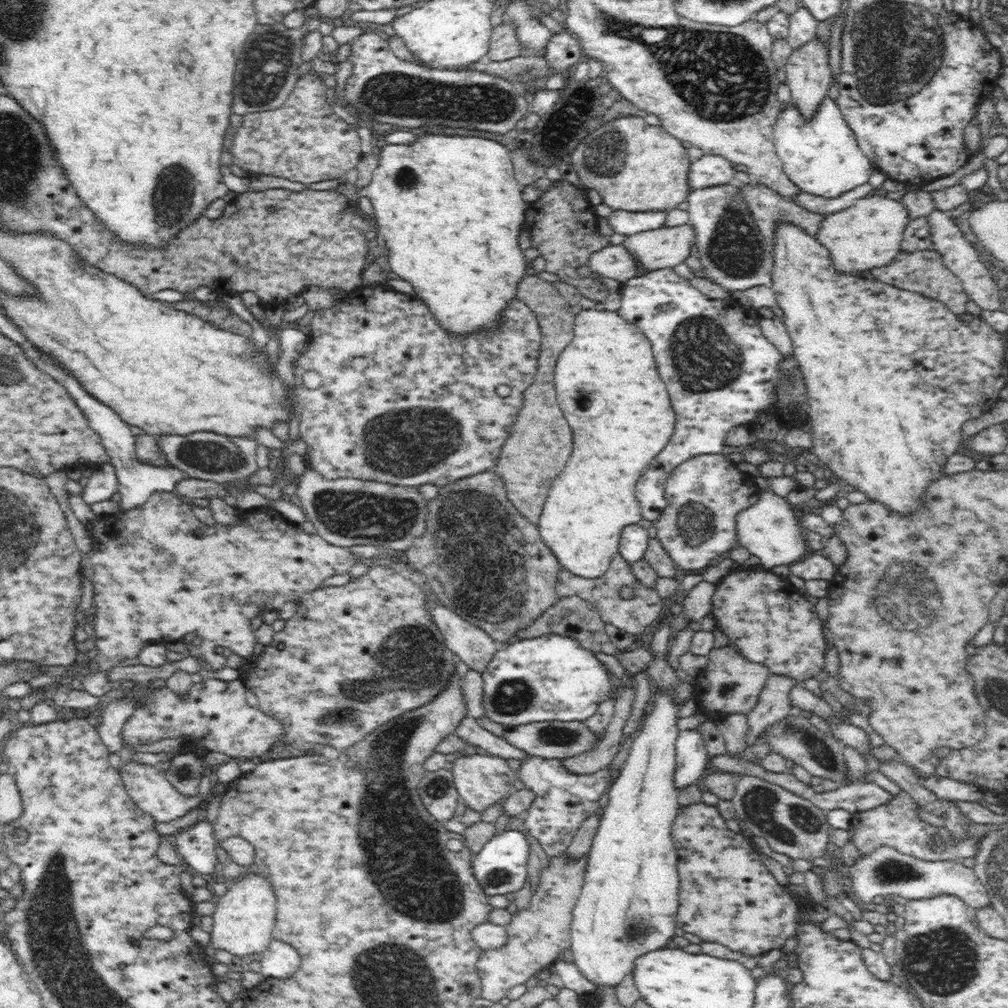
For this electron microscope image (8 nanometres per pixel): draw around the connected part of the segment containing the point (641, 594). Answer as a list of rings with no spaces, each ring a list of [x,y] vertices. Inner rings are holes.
[[[619,553],[612,557],[608,570],[601,577],[584,578],[562,568],[557,580],[555,590],[558,598],[578,596],[582,600],[591,602],[600,614],[602,622],[612,624],[630,634],[642,634],[644,628],[650,626],[658,618],[660,612],[664,611],[661,596],[655,589],[642,586],[642,583],[632,573],[630,562],[624,560]],[[623,586],[633,588],[634,596],[631,599],[624,599],[620,596],[620,588]]]

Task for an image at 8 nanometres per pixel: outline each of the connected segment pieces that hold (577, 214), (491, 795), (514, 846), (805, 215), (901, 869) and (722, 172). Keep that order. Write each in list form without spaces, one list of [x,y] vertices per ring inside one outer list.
[[[565,178],[552,181],[548,190],[538,201],[529,204],[525,212],[532,246],[539,250],[540,256],[546,261],[544,271],[558,275],[562,282],[572,285],[590,299],[590,303],[602,302],[608,294],[606,286],[596,276],[579,276],[576,271],[578,267],[588,264],[592,253],[611,244],[609,236],[598,230],[597,220],[594,206],[586,197],[586,189],[581,183],[572,184]]]
[[[489,755],[462,756],[456,761],[453,760],[449,769],[454,775],[454,787],[462,798],[462,802],[480,813],[513,792],[514,782],[518,778],[517,772],[509,768],[505,759]]]
[[[508,830],[498,832],[497,836],[492,837],[481,848],[480,852],[474,854],[471,859],[472,871],[474,871],[476,881],[480,883],[480,887],[483,888],[483,892],[488,898],[515,893],[524,886],[524,882],[528,878],[526,871],[528,852],[530,852],[530,846],[524,832]]]
[[[752,181],[748,184],[740,184],[742,199],[748,205],[754,221],[766,247],[772,247],[774,242],[774,230],[778,222],[789,222],[806,231],[806,234],[815,235],[826,215],[810,212],[798,206],[792,200],[779,195],[770,187]]]
[[[882,846],[866,856],[859,856],[852,866],[844,868],[844,870],[848,877],[850,890],[856,894],[858,901],[866,904],[872,903],[876,896],[888,899],[898,895],[907,901],[914,901],[948,894],[960,898],[976,910],[991,906],[988,891],[984,889],[984,885],[976,876],[974,869],[966,867],[962,865],[962,862],[956,860],[918,860],[898,852],[895,848]]]
[[[705,154],[700,159],[692,161],[690,168],[688,168],[690,190],[735,182],[736,170],[732,165],[733,162],[715,154]]]

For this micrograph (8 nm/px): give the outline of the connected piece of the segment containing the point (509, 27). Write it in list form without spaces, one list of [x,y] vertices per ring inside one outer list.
[[[500,23],[493,28],[488,50],[492,61],[502,62],[522,55],[522,45],[512,23]]]

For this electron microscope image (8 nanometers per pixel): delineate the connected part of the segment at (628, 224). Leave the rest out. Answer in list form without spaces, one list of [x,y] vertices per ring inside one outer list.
[[[613,210],[607,218],[615,233],[630,236],[663,227],[666,214],[667,211],[630,212]]]

